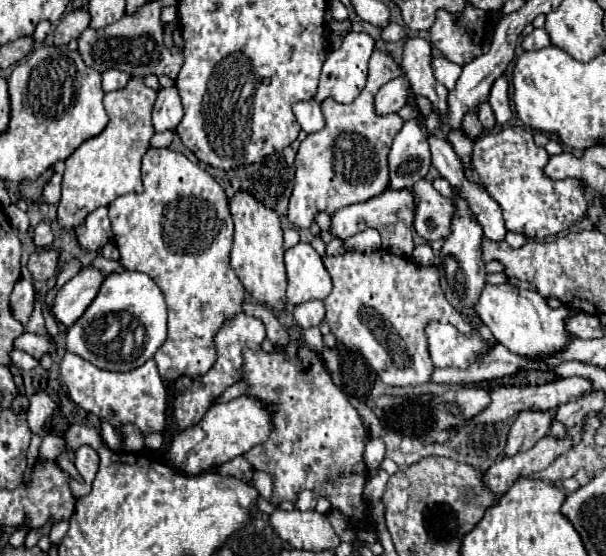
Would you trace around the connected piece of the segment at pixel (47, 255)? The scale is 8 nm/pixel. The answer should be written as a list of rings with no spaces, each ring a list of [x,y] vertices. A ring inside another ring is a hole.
[[[41,248],[33,252],[27,262],[27,270],[37,282],[47,282],[49,278],[53,278],[57,274],[57,266],[59,266],[59,250],[55,248],[49,250]]]

